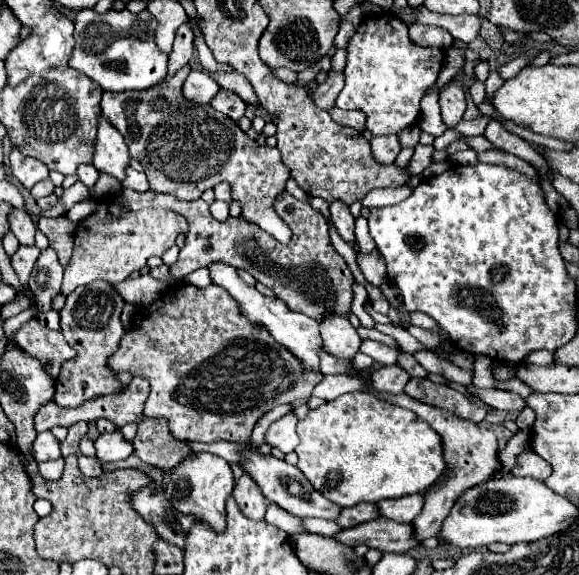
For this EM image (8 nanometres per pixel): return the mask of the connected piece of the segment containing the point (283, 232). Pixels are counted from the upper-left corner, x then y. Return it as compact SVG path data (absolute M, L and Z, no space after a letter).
M185 66L179 72L175 72L175 76L165 78L163 82L155 84L145 92L121 92L121 94L105 92L101 100L105 120L111 122L121 132L131 158L143 164L153 192L167 192L177 196L179 200L197 200L207 188L213 188L219 182L229 182L231 198L241 202L241 218L257 224L281 244L287 244L291 240L291 228L277 216L273 208L275 198L285 192L285 184L291 176L285 164L281 162L281 154L277 152L277 148L259 146L255 140L247 138L247 134L237 126L235 120L229 120L229 116L219 114L211 106L189 104L181 92L183 80L187 78L189 72L191 68Z

